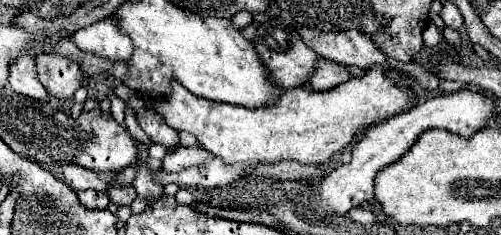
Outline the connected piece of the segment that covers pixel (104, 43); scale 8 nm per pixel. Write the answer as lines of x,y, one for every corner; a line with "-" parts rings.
113,16
77,30
73,38
83,52
93,52
111,60
129,60
133,56
133,40

